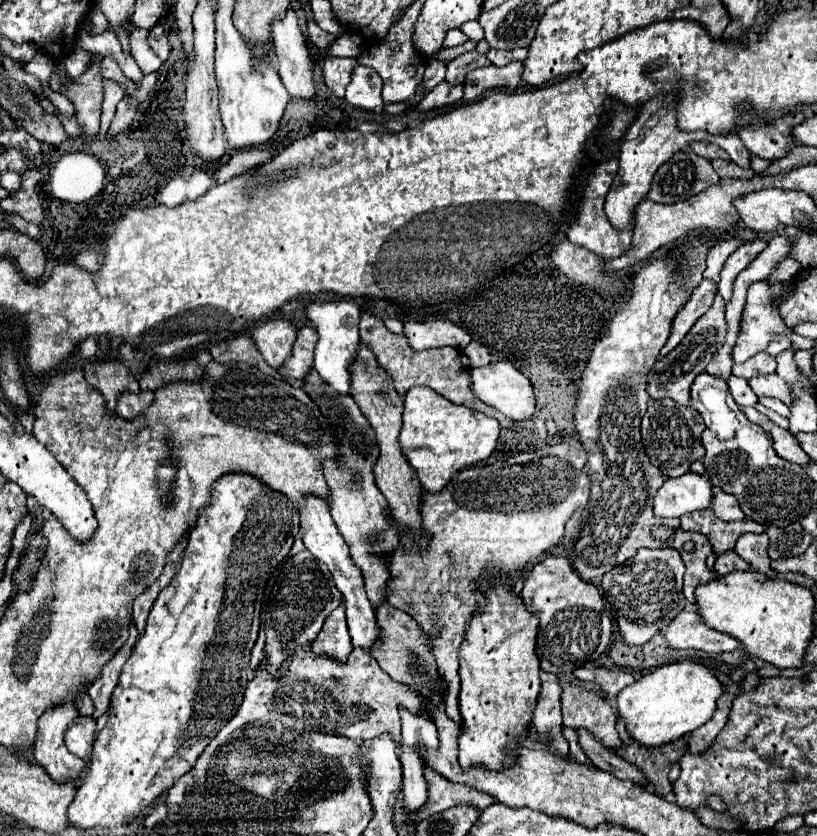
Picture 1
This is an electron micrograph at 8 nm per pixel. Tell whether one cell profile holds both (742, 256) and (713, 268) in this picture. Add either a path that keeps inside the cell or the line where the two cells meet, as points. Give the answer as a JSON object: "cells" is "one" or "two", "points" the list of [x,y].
{"cells":"two","points":[[717,285],[718,281],[720,281],[720,273],[729,256],[746,243]]}

